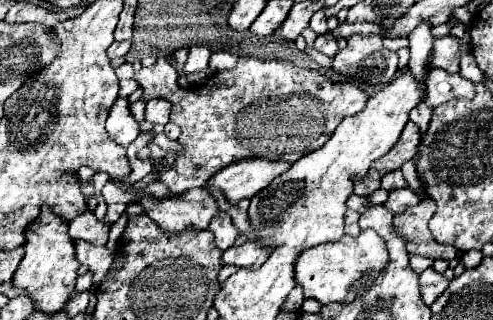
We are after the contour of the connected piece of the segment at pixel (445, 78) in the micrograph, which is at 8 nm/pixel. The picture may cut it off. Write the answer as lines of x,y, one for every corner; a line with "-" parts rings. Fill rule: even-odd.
430,68
424,84
428,94
428,106
432,108
454,98
474,98
476,90
476,86
470,80
462,78
460,74
450,74
442,68

